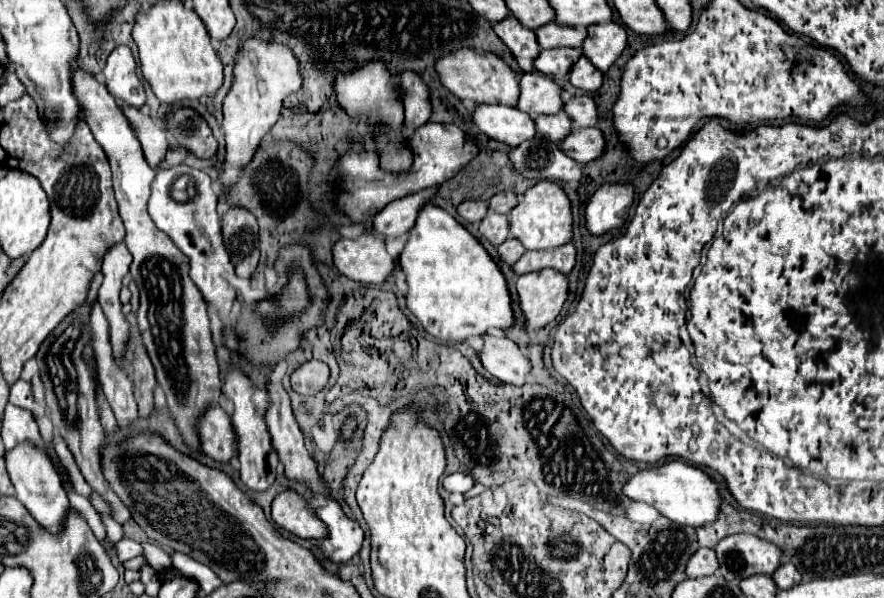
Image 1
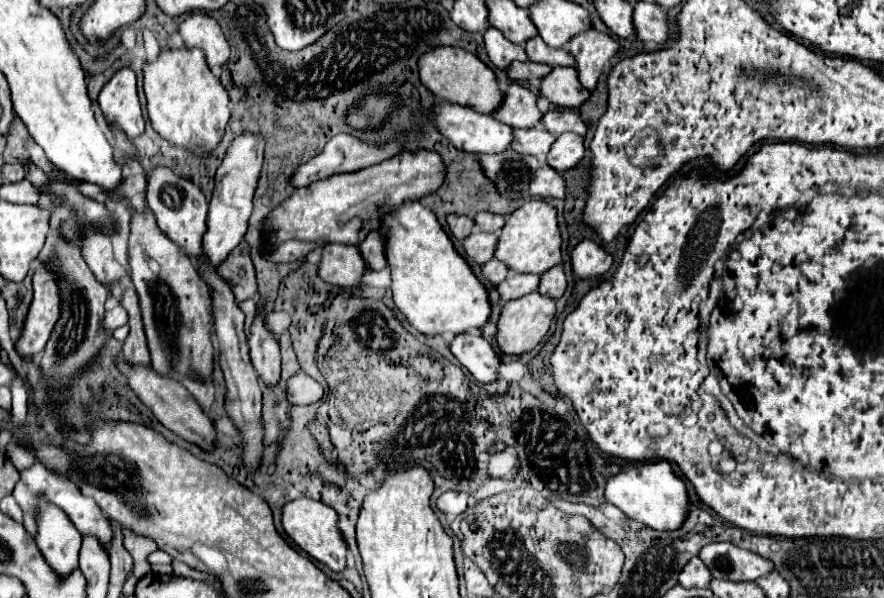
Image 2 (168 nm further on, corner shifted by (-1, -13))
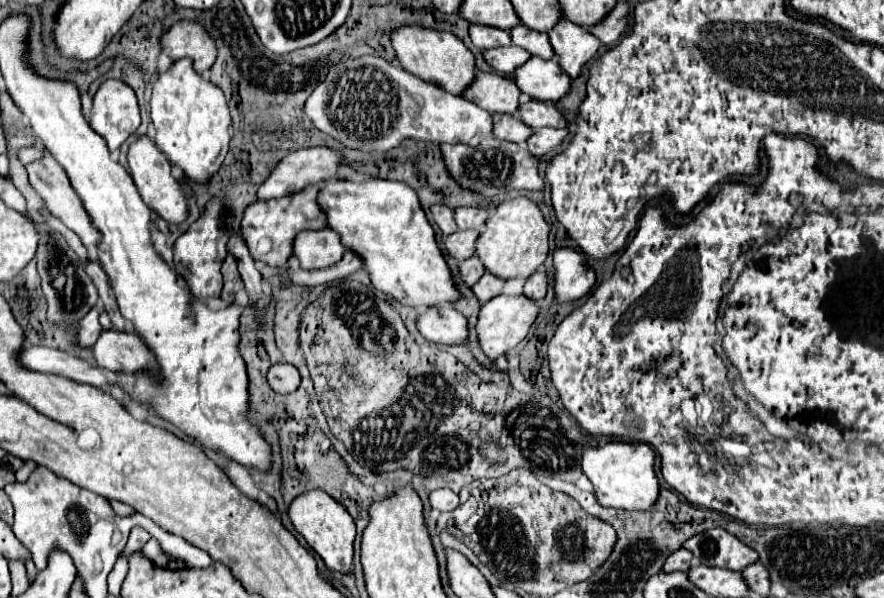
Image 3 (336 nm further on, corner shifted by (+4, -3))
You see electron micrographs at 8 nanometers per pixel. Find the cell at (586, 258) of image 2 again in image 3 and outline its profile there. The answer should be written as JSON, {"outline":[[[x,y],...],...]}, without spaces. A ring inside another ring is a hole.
{"outline":[[[557,248],[555,250],[555,294],[557,302],[569,302],[585,296],[595,284],[595,272],[587,266],[585,256],[575,248]]]}

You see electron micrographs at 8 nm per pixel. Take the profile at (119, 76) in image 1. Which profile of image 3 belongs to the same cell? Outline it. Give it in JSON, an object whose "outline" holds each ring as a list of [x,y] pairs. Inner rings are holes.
{"outline":[[[123,80],[101,82],[91,110],[91,128],[101,134],[109,150],[119,148],[141,124],[139,104],[133,88]]]}

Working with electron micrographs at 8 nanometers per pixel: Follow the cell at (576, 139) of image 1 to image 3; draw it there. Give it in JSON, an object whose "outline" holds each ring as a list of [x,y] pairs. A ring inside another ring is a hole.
{"outline":[[[543,128],[539,132],[535,132],[527,144],[529,144],[529,152],[535,156],[545,156],[547,152],[551,152],[553,148],[557,148],[559,144],[563,144],[563,140],[567,138],[569,130],[567,128]]]}

